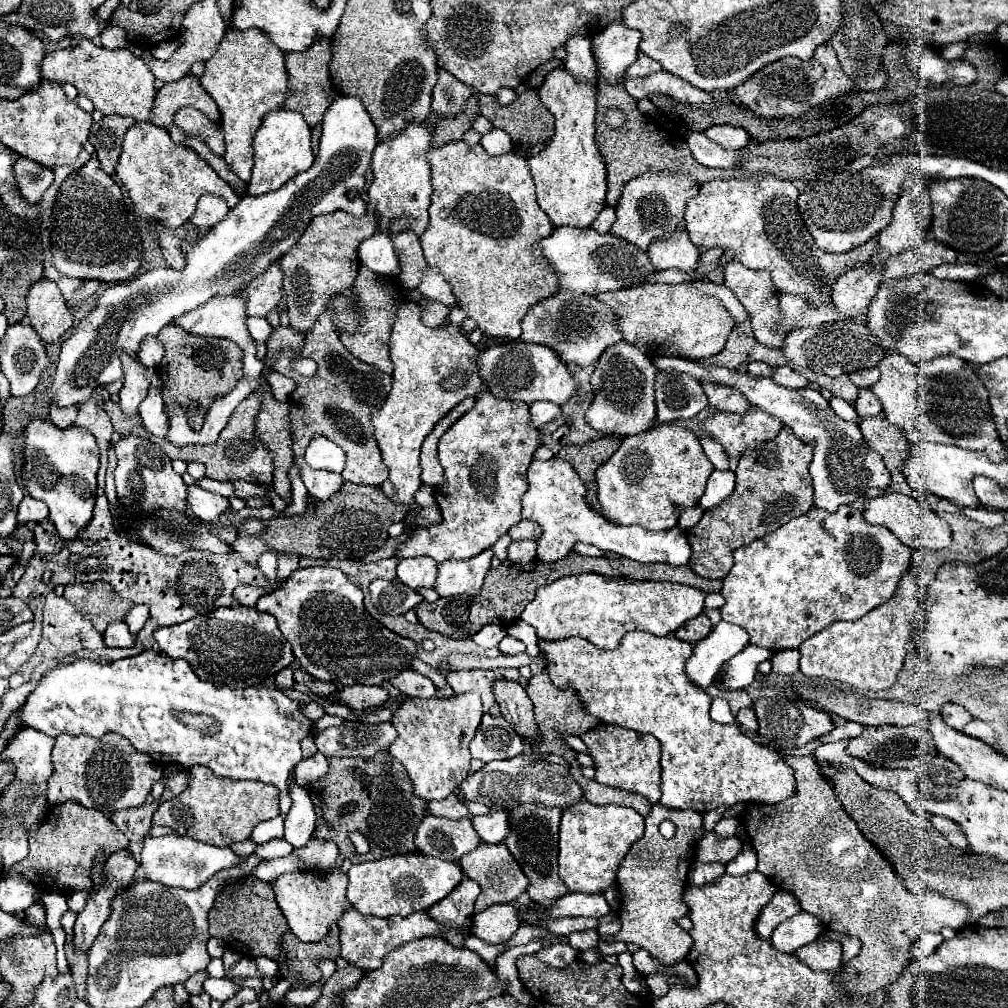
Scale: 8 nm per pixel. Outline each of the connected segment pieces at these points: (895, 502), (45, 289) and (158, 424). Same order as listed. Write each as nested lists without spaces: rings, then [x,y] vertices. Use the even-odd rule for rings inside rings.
[[[886,493],[866,501],[864,517],[872,525],[888,527],[906,547],[914,549],[944,549],[944,545],[952,543],[952,529],[948,523],[938,517],[928,505],[922,505],[918,499],[902,495],[902,493]]]
[[[36,281],[26,295],[26,303],[30,325],[46,345],[58,343],[62,335],[72,327],[72,315],[54,281]]]
[[[148,371],[148,379],[150,379],[150,391],[148,397],[140,403],[140,417],[144,427],[156,435],[156,437],[168,437],[168,429],[170,429],[170,419],[166,417],[164,409],[162,409],[162,381],[154,371]]]

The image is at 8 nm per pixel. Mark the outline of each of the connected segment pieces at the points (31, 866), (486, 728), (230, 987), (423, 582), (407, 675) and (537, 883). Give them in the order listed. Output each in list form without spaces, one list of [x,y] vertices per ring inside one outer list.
[[[68,801],[52,807],[52,815],[48,813],[42,827],[30,837],[30,853],[20,863],[14,863],[10,871],[22,873],[30,879],[40,891],[82,891],[92,889],[90,869],[92,857],[98,849],[106,853],[128,847],[126,835],[116,827],[116,823],[102,811],[80,807],[76,801]]]
[[[484,713],[482,723],[470,741],[470,753],[482,763],[490,763],[494,759],[510,759],[524,753],[524,741],[504,717]]]
[[[206,979],[204,981],[204,991],[206,993],[220,993],[220,1001],[228,1001],[230,997],[234,997],[234,993],[240,989],[240,985],[236,985],[234,981],[228,979]]]
[[[430,557],[402,559],[398,565],[398,579],[414,591],[422,587],[432,589],[436,585],[436,571],[438,571],[438,563]]]
[[[414,669],[400,671],[394,679],[390,679],[390,683],[394,687],[398,687],[408,697],[424,697],[424,699],[430,699],[436,693],[434,683],[428,677],[424,677],[418,671],[414,671]]]
[[[518,805],[510,815],[510,835],[506,837],[506,847],[514,855],[514,859],[524,869],[526,877],[530,879],[528,895],[530,899],[540,905],[548,907],[556,903],[556,899],[570,893],[566,883],[558,877],[558,825],[560,825],[560,809],[550,809],[544,805]]]

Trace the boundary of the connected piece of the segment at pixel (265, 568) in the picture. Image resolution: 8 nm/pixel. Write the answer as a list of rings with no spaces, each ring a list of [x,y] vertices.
[[[270,551],[262,553],[260,559],[258,559],[258,567],[262,569],[262,573],[266,575],[268,581],[272,581],[272,583],[278,581],[278,573],[276,573],[278,569],[276,569],[276,557],[274,557],[274,553],[270,553]]]

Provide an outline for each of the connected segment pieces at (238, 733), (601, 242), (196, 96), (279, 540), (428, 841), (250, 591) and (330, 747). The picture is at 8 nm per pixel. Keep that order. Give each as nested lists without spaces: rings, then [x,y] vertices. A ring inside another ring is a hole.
[[[144,651],[140,655],[106,665],[84,659],[58,665],[56,669],[48,671],[40,685],[28,695],[24,707],[20,709],[20,725],[30,725],[50,737],[58,737],[60,733],[102,737],[106,731],[116,731],[118,735],[130,739],[136,751],[152,755],[158,765],[204,765],[210,767],[218,777],[272,783],[280,789],[280,815],[284,817],[290,809],[286,781],[296,763],[302,759],[300,741],[310,733],[312,721],[300,713],[300,703],[290,699],[280,689],[216,687],[200,681],[190,669],[188,661],[172,661],[164,653]]]
[[[556,227],[550,237],[538,241],[536,245],[542,251],[542,255],[550,261],[554,271],[560,275],[560,291],[570,291],[574,295],[580,295],[580,293],[596,295],[596,293],[604,293],[604,291],[636,287],[636,285],[646,283],[648,277],[656,273],[656,271],[652,271],[652,261],[648,259],[646,251],[640,251],[636,245],[628,243],[626,239],[616,239],[616,235],[612,235],[612,233],[602,235],[596,229],[592,229],[592,227],[588,227],[588,229]]]
[[[188,75],[174,83],[164,83],[162,89],[158,89],[154,99],[154,111],[152,111],[152,123],[160,127],[168,127],[174,123],[174,115],[182,107],[194,107],[202,111],[210,121],[220,123],[220,111],[214,99],[202,89],[198,83],[198,77]]]
[[[344,483],[332,499],[318,501],[308,497],[304,515],[270,519],[266,523],[268,529],[260,533],[260,539],[280,553],[296,553],[320,559],[360,559],[362,555],[382,547],[388,539],[388,527],[394,521],[402,521],[406,513],[408,507],[390,501],[380,487]]]
[[[428,815],[418,827],[416,847],[424,855],[440,857],[444,861],[458,861],[462,855],[474,851],[480,843],[470,819],[444,819]]]
[[[242,585],[234,591],[234,599],[238,605],[252,605],[256,607],[256,601],[258,597],[266,595],[266,593],[272,593],[278,585],[272,585],[272,589],[264,589],[264,587],[252,587],[252,585]]]
[[[344,721],[340,727],[330,727],[316,737],[316,747],[326,757],[364,757],[370,759],[378,751],[386,751],[396,739],[396,729],[386,723],[366,723],[366,721]]]

